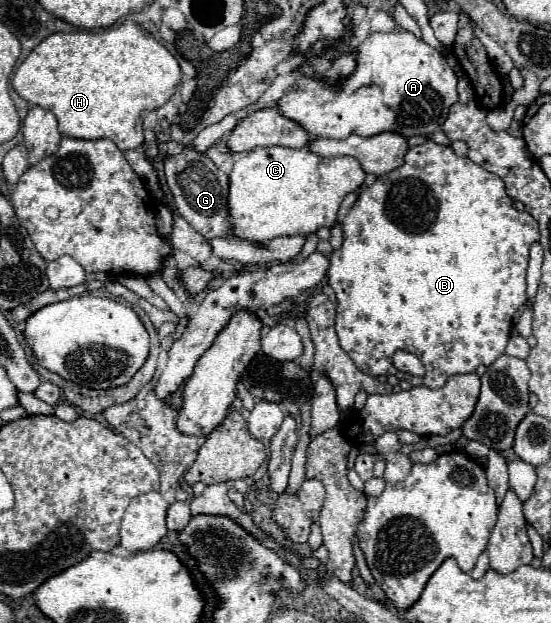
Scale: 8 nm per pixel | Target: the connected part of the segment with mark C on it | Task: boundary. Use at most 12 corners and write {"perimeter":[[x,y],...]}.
{"perimeter":[[308,148],[236,158],[228,232],[268,244],[336,222],[356,158]]}

